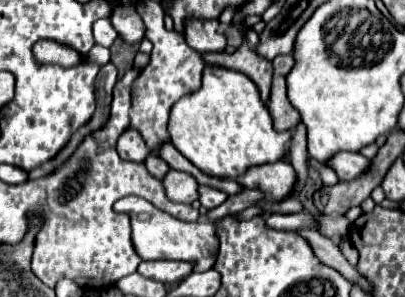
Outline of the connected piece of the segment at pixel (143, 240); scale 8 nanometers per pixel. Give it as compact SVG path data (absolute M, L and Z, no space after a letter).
M129 196L115 204L121 212L127 212L133 228L133 246L143 260L185 260L195 264L195 272L205 272L213 268L217 256L217 236L215 224L211 222L183 222L171 214L155 208L151 202Z

